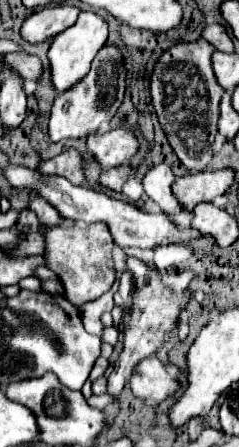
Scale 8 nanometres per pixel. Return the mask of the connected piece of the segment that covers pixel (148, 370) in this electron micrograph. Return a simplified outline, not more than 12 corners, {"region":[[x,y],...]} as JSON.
{"region":[[146,358],[130,376],[134,396],[160,404],[178,378],[158,358]]}

